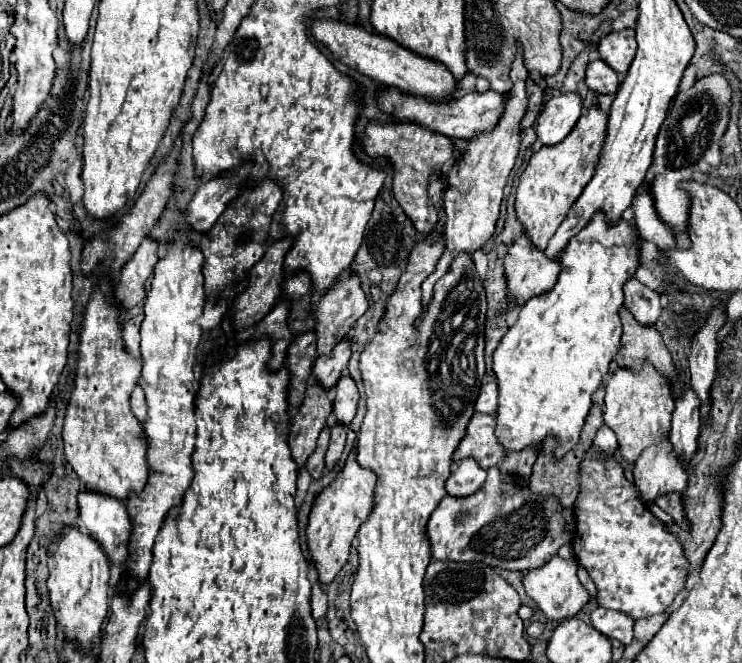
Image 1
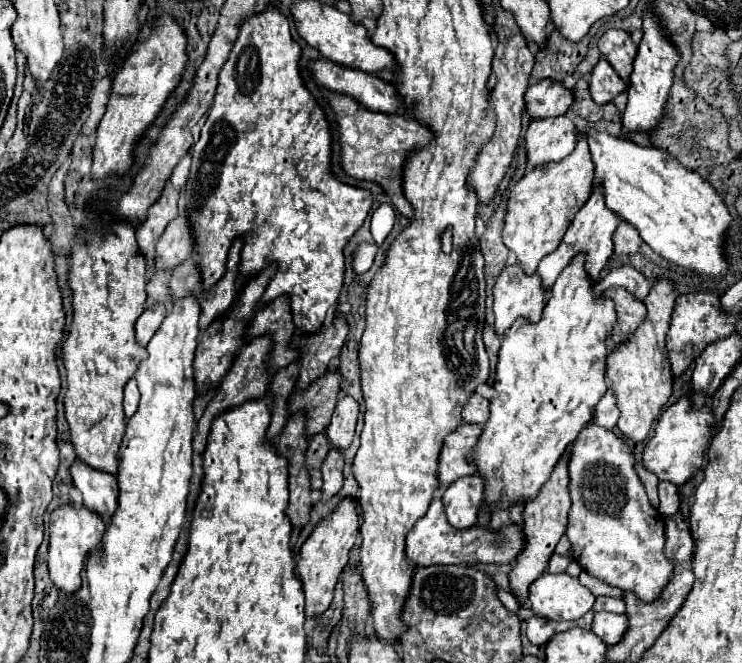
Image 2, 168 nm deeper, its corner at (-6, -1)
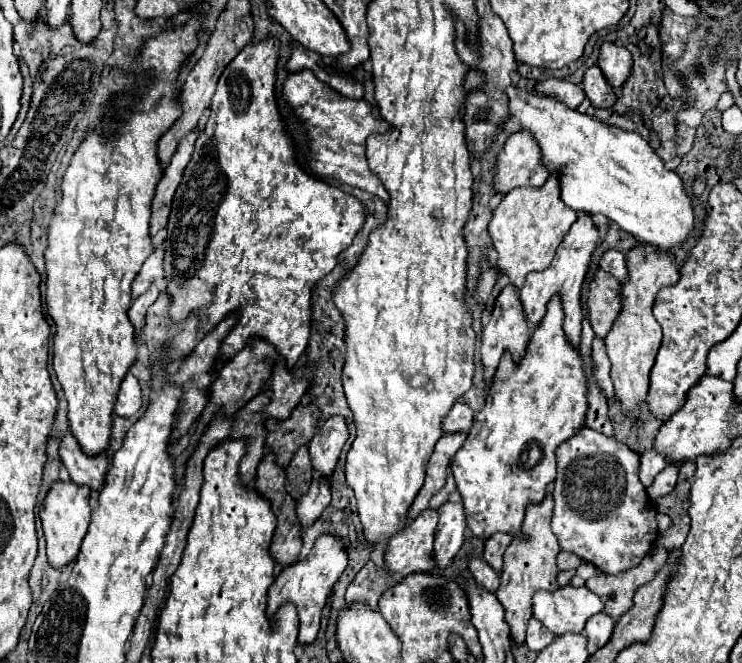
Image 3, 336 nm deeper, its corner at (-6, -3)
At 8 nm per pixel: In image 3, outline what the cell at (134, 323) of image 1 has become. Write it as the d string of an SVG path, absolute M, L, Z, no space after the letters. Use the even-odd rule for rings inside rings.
M151 285L141 297L137 297L131 307L129 307L129 321L133 323L135 329L139 329L141 325L145 325L145 311L155 303L155 299L159 297L159 289L155 285Z

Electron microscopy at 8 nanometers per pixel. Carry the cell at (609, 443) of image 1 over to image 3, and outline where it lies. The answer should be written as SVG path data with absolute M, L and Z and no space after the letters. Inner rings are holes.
M601 337L593 339L593 363L595 363L595 379L601 387L601 391L607 395L607 399L611 399L613 395L613 381L609 375L609 359L607 359L607 351L605 351L605 341Z

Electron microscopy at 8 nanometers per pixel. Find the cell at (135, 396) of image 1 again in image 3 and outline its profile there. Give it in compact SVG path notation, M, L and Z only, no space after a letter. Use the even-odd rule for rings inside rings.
M127 373L125 379L121 381L113 413L121 417L131 417L139 411L139 407L141 407L141 385L131 373Z

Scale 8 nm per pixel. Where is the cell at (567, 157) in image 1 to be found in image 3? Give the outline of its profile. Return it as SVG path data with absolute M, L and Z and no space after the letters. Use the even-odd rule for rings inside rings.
M547 179L543 187L519 187L509 191L497 209L493 211L493 219L489 221L489 235L493 239L493 247L497 251L495 267L509 277L509 283L515 289L521 289L525 283L525 275L531 271L543 271L555 257L557 245L563 241L569 227L577 221L577 213L569 211L561 199L557 199L557 181Z

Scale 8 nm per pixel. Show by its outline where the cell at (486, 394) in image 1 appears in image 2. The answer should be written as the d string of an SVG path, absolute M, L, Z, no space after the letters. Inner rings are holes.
M475 393L469 399L469 405L465 405L463 421L465 423L479 423L479 425L483 425L487 419L489 419L489 399L485 399L485 397Z

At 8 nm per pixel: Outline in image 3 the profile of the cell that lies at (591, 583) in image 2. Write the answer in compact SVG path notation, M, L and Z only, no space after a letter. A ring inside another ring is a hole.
M657 541L657 545L649 551L649 555L637 567L631 567L629 571L623 571L619 575L591 577L585 581L585 587L601 597L605 605L603 609L605 615L619 619L631 607L633 593L641 585L649 583L657 575L657 571L667 563L667 555L669 553Z

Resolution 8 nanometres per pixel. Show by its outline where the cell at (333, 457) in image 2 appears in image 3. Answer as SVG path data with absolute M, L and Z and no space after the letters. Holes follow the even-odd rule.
M313 479L309 491L297 501L297 517L303 529L307 529L315 519L319 519L319 515L323 513L323 509L329 505L331 501L331 491L329 491L329 479Z

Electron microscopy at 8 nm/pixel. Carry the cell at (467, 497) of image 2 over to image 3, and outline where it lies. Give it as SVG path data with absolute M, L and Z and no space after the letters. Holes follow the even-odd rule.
M447 501L439 509L439 525L435 531L435 547L433 547L433 559L435 569L443 571L453 563L453 557L463 545L463 533L465 533L465 513L461 503Z

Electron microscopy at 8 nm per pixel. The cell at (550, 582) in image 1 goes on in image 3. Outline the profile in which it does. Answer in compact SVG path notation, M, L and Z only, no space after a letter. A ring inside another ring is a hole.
M565 585L557 591L537 591L533 597L533 617L555 637L583 633L585 621L603 611L603 603L587 587Z

